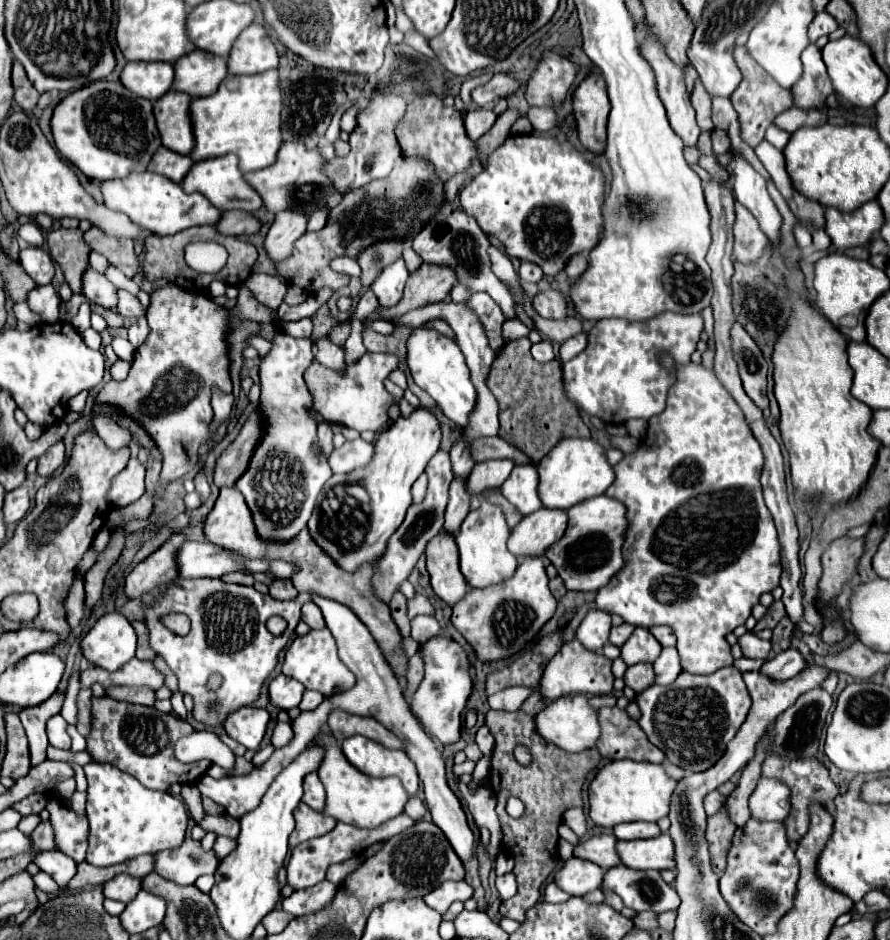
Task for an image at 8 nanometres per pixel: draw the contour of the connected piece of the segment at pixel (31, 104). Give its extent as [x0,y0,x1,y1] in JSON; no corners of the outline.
[12,61,40,113]

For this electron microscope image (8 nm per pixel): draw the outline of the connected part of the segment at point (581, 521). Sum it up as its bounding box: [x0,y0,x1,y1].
[546,495,626,591]

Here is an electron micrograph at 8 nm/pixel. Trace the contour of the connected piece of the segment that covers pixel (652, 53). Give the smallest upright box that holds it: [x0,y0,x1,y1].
[642,39,700,149]

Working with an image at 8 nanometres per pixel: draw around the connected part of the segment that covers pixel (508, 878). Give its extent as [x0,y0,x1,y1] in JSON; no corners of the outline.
[496,873,516,901]

